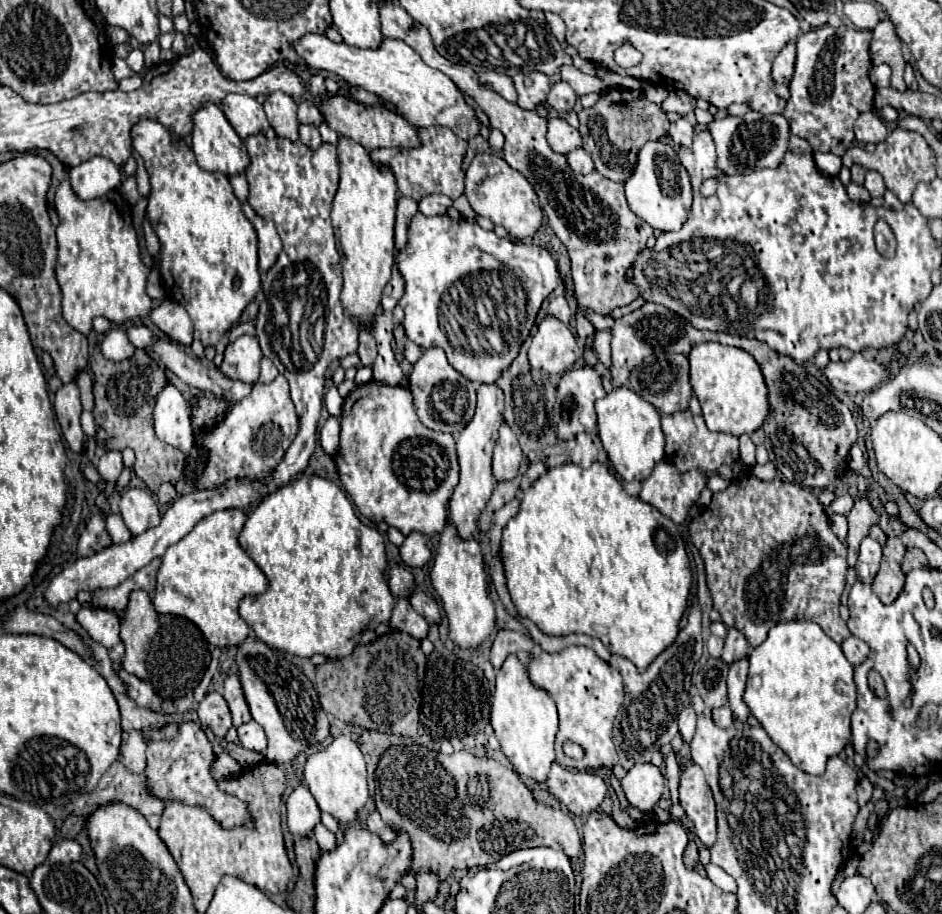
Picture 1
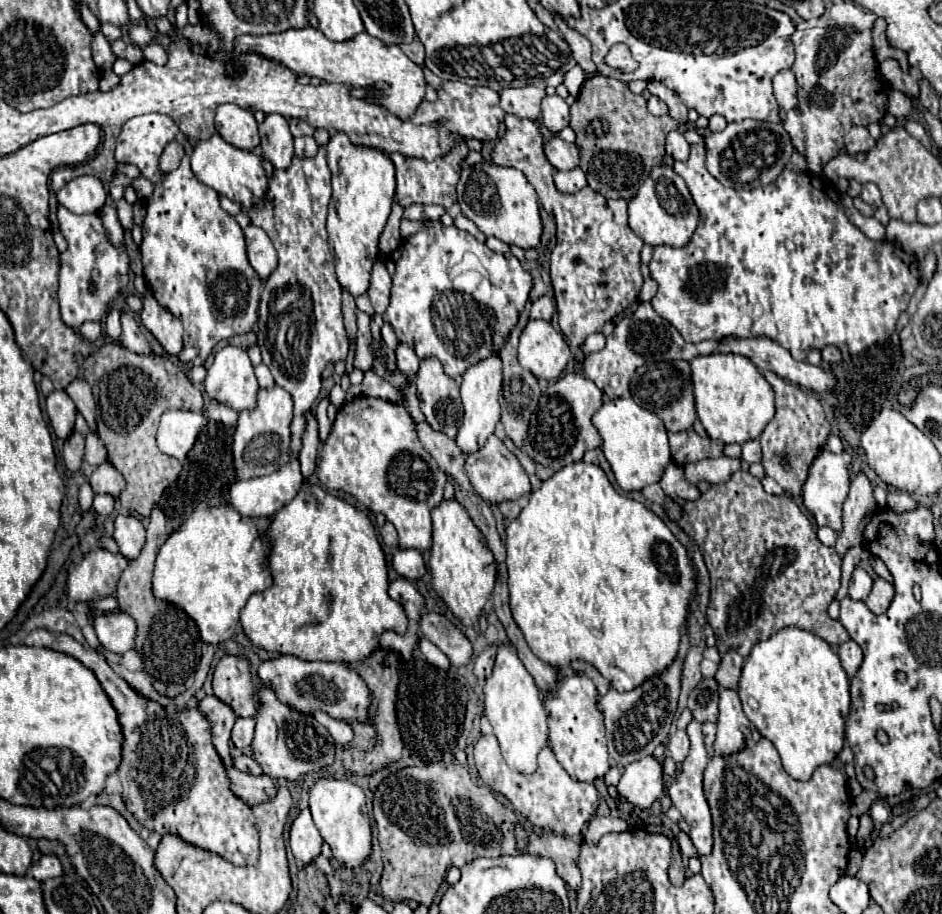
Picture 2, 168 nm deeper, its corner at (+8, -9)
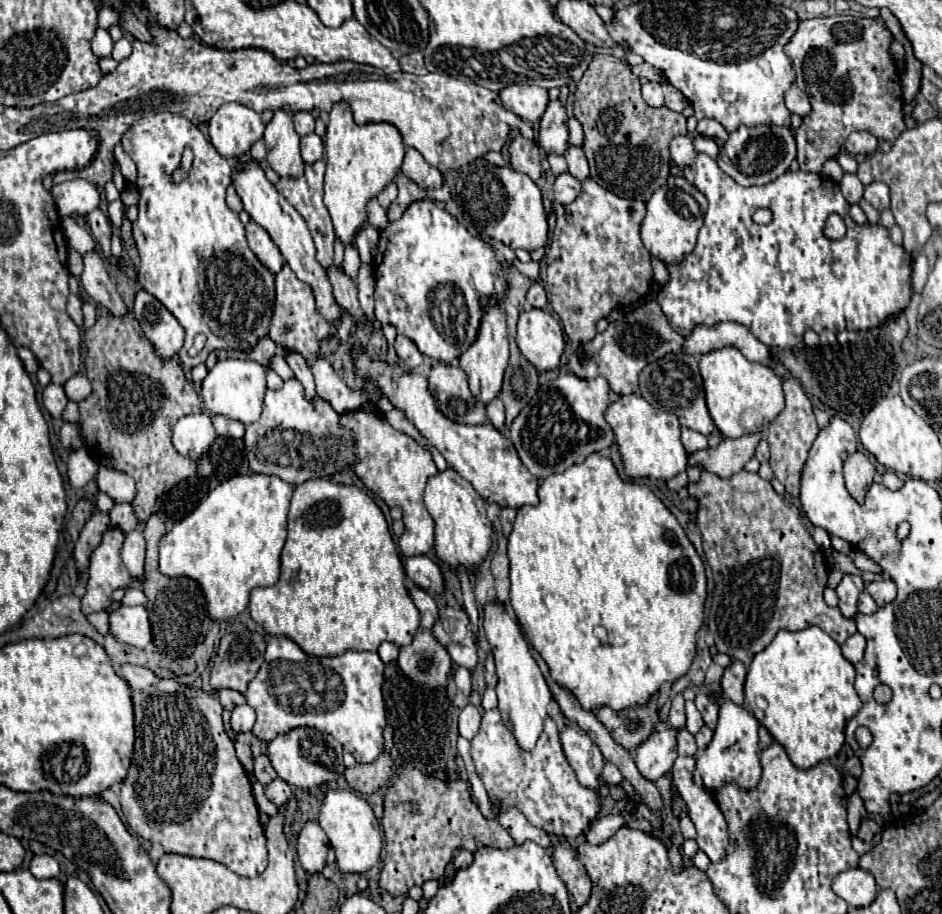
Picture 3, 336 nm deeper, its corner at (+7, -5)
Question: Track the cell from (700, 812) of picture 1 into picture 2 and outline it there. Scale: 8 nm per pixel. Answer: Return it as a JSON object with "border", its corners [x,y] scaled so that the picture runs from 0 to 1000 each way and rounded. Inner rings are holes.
{"border":[[[734,789],[731,795],[729,795],[729,804],[734,809],[734,822],[729,826],[729,830],[719,839],[719,846],[714,850],[714,857],[712,861],[708,863],[714,881],[723,887],[725,896],[731,900],[734,909],[731,909],[731,916],[734,920],[738,922],[742,935],[753,935],[755,931],[755,925],[757,925],[757,918],[755,918],[755,889],[753,889],[753,881],[751,881],[751,874],[746,870],[746,844],[748,844],[748,837],[751,837],[751,822],[748,822],[748,815],[746,815],[746,804],[744,804],[744,793],[740,789]]]}

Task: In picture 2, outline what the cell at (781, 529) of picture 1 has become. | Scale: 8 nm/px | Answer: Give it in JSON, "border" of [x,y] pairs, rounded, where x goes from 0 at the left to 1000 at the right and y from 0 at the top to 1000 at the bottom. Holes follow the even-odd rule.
{"border":[[[785,513],[774,522],[774,526],[765,531],[755,531],[755,535],[746,539],[744,546],[729,548],[721,568],[721,577],[740,594],[753,623],[755,651],[751,664],[751,679],[759,690],[763,714],[780,710],[785,717],[793,719],[797,708],[806,699],[814,699],[827,688],[840,684],[872,697],[880,706],[893,706],[901,701],[901,693],[897,690],[897,686],[893,686],[891,679],[878,673],[878,664],[886,655],[893,636],[893,609],[884,598],[876,598],[867,590],[863,572],[840,544],[825,544],[812,539],[806,524]],[[804,631],[806,640],[810,638],[806,647],[808,658],[799,655]]]}

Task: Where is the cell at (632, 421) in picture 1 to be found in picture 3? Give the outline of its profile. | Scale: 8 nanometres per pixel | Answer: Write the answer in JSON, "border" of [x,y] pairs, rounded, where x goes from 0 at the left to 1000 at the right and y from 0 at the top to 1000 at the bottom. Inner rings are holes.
{"border":[[[660,432],[643,450],[643,461],[652,467],[654,485],[662,502],[662,515],[667,522],[696,522],[713,524],[730,513],[730,496],[722,482],[722,463],[715,452],[699,450],[682,432]]]}

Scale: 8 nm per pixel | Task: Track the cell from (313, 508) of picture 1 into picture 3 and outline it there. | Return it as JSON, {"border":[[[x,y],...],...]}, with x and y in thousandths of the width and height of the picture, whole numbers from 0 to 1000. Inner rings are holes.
{"border":[[[333,524],[333,526],[325,526],[321,531],[316,531],[312,535],[312,542],[310,542],[310,550],[308,550],[308,561],[306,561],[306,590],[304,590],[304,596],[301,596],[301,603],[299,603],[299,629],[297,629],[297,636],[289,642],[272,642],[268,644],[268,651],[265,651],[265,673],[268,677],[280,686],[280,690],[285,695],[308,695],[308,699],[312,699],[312,704],[316,704],[327,717],[333,717],[333,719],[355,719],[355,717],[363,717],[367,712],[399,712],[403,704],[408,701],[414,701],[423,708],[435,704],[435,699],[439,697],[439,690],[444,688],[444,682],[446,682],[446,671],[429,640],[429,618],[427,618],[427,612],[420,603],[420,596],[416,592],[416,585],[414,585],[414,579],[412,579],[412,572],[410,572],[410,566],[408,561],[403,559],[403,555],[397,550],[395,544],[391,544],[386,537],[382,537],[380,533],[374,533],[374,531],[361,531],[361,528],[352,528],[348,524]]]}

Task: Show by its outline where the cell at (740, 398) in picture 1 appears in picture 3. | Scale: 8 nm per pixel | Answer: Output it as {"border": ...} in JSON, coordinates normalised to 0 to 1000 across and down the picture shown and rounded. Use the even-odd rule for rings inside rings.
{"border":[[[779,380],[745,388],[743,408],[749,426],[752,450],[769,478],[781,480],[794,474],[805,474],[813,469],[832,447],[830,415],[815,399],[794,395],[786,384],[779,384]]]}

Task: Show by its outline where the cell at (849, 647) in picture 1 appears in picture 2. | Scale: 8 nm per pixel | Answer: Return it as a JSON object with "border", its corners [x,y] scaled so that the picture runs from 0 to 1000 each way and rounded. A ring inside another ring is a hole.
{"border":[[[899,701],[899,704],[895,704],[895,706],[889,708],[889,717],[891,717],[891,721],[893,721],[893,728],[895,728],[899,741],[903,743],[903,741],[910,736],[914,723],[916,723],[916,712],[914,712],[914,708],[912,708],[908,701]]]}

